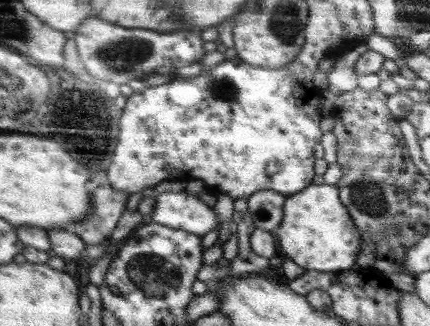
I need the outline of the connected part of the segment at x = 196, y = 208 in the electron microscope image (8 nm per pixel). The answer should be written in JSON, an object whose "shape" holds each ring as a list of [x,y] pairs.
{"shape":[[[186,192],[162,193],[156,198],[152,221],[174,229],[206,235],[216,227],[214,211],[204,200],[190,197]]]}

